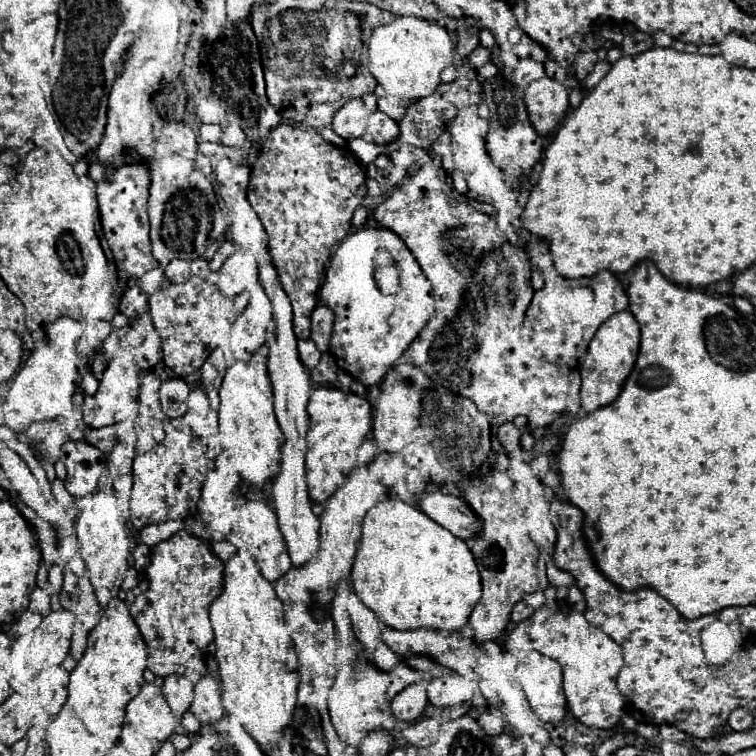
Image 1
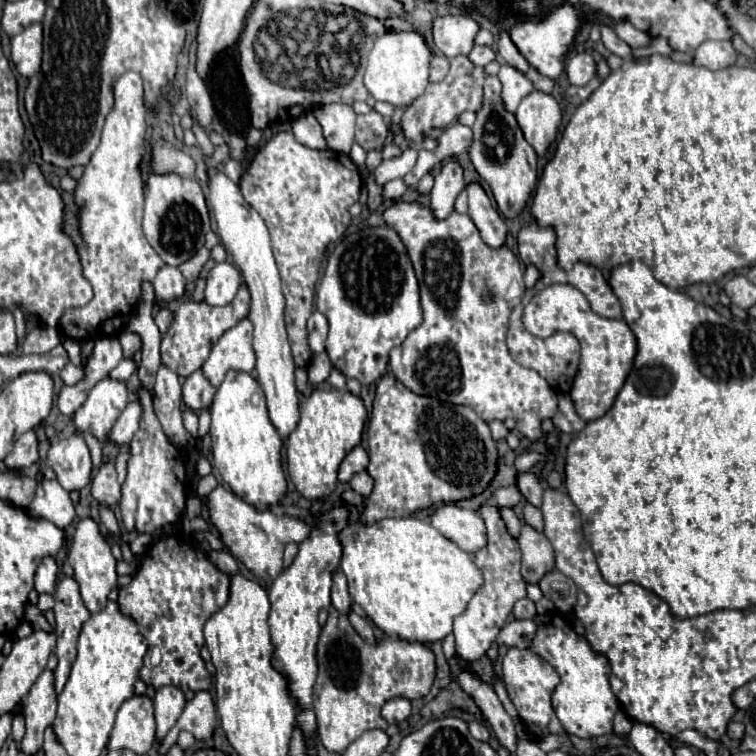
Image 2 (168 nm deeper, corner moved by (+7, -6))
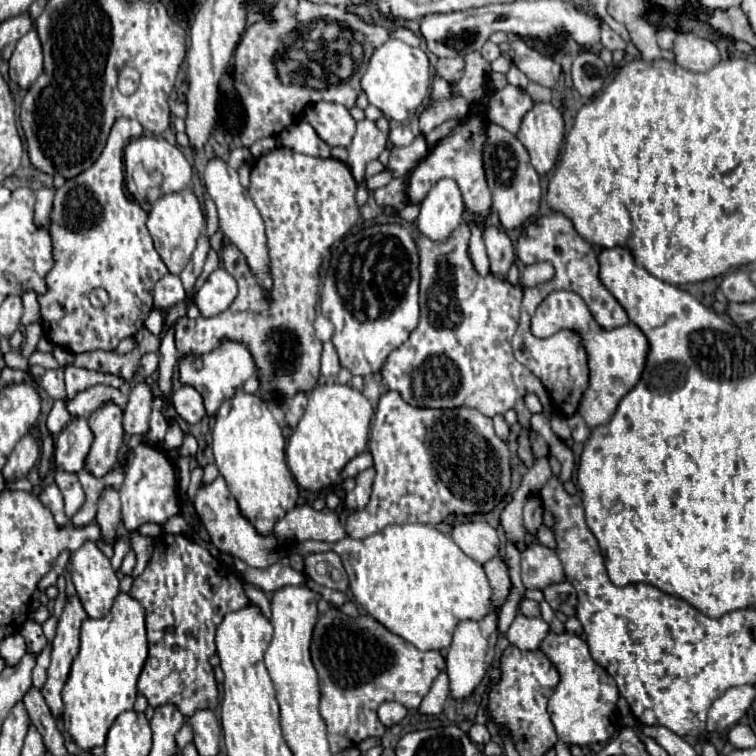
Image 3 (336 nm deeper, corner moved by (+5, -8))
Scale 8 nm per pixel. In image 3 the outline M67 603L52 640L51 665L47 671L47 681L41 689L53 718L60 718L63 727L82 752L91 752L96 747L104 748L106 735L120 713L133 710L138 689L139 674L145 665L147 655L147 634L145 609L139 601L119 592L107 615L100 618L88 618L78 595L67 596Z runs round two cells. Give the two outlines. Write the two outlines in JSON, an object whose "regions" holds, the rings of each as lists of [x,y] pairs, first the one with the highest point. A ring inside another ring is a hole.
{"regions":[[[[119,592],[107,615],[88,618],[80,629],[80,648],[62,689],[63,727],[82,752],[104,748],[106,735],[120,713],[133,710],[139,674],[147,655],[145,609],[139,601]]],[[[78,595],[67,596],[66,602],[59,617],[57,634],[51,643],[51,665],[48,667],[47,681],[41,689],[41,694],[56,719],[60,718],[64,709],[62,689],[69,677],[73,659],[78,655],[81,625],[88,619]]]]}

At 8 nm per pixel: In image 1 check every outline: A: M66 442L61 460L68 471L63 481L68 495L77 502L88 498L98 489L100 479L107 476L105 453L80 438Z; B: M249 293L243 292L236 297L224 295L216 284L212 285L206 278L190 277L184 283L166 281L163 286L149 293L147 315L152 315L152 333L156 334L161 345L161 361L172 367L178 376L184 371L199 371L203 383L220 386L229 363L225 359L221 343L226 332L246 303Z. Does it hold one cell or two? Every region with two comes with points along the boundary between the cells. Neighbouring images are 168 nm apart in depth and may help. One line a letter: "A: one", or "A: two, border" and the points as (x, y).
A: one
B: two, border (220, 346), (215, 346), (206, 355), (199, 371)

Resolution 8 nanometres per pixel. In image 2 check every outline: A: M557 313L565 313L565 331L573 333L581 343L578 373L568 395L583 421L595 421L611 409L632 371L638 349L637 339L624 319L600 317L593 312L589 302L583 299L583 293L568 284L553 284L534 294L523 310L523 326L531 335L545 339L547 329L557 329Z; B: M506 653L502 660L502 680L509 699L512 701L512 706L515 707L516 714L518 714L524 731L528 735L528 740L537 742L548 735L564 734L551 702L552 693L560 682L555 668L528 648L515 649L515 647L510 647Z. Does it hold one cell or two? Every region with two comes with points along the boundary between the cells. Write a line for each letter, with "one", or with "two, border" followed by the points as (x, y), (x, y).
A: one
B: one

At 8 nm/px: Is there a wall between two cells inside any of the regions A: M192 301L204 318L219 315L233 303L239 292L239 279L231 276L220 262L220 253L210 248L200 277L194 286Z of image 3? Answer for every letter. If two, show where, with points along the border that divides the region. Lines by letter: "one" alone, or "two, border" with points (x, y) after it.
A: two, border (221, 266), (215, 268), (208, 275), (196, 292)

